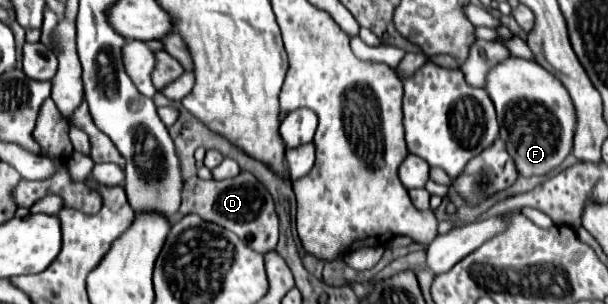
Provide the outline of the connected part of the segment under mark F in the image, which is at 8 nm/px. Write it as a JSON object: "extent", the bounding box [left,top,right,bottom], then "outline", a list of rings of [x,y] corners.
{"extent":[485,58,575,176],"outline":[[[507,58],[487,74],[485,90],[497,108],[499,138],[505,142],[519,176],[547,176],[563,164],[573,150],[575,106],[551,72],[531,60]]]}

